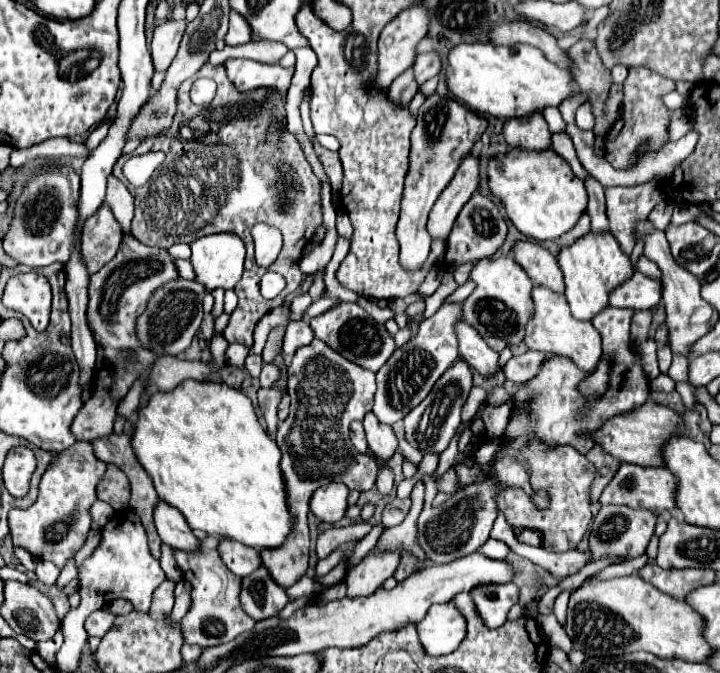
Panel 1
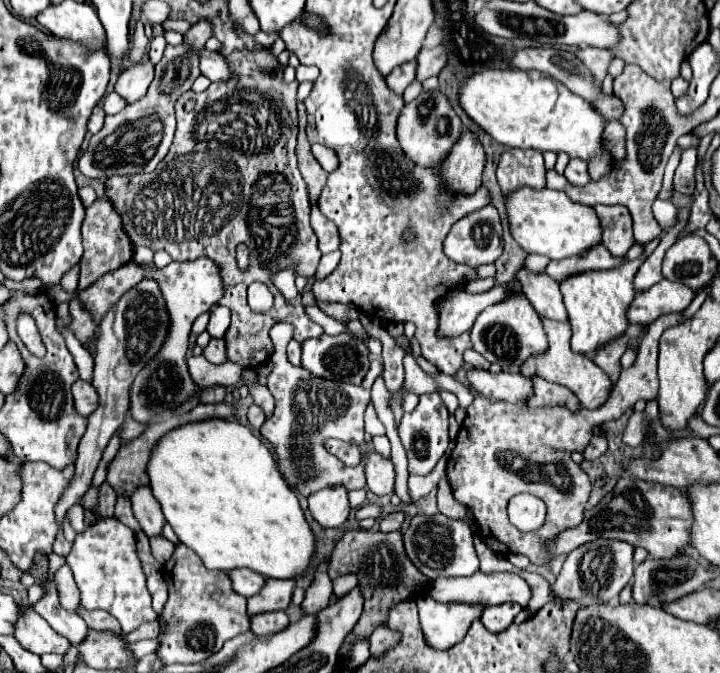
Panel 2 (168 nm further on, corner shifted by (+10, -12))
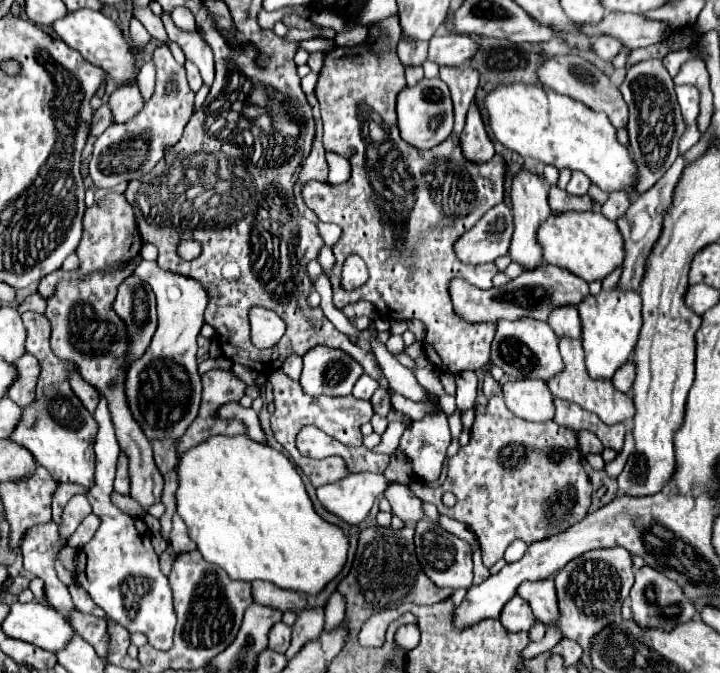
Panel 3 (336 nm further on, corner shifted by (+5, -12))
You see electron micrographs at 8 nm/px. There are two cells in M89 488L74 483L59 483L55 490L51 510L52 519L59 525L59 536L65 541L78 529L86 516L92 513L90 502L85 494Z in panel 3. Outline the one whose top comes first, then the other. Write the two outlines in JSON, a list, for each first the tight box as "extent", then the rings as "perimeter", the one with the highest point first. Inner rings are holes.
[{"extent":[51,483,89,525],"perimeter":[[[59,483],[58,489],[55,490],[51,510],[52,519],[56,525],[62,524],[62,514],[64,506],[71,500],[74,495],[85,495],[89,491],[89,488],[82,485],[76,485],[74,483]]]},{"extent":[59,495,92,541],"perimeter":[[[74,495],[64,506],[62,524],[59,525],[59,536],[65,541],[78,529],[86,516],[92,513],[90,502],[85,495]]]}]

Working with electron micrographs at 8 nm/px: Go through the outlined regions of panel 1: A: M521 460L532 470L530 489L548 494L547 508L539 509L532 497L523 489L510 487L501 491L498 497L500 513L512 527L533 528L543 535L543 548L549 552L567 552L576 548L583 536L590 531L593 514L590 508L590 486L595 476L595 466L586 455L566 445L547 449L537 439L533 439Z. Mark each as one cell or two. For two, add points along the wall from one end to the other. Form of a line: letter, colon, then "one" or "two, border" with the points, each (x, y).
A: one

